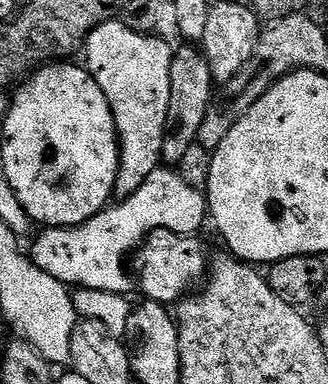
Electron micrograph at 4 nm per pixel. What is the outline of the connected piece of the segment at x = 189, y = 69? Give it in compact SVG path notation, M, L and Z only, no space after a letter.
M180 47L174 50L169 71L169 115L163 144L163 161L168 166L179 167L190 155L191 148L196 148L201 123L205 123L205 115L216 89L217 83L209 71L209 63L198 48Z

